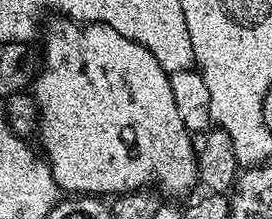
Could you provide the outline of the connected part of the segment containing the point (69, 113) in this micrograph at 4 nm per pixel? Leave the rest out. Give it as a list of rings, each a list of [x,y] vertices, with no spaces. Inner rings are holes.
[[[57,18],[57,21],[45,32],[45,52],[43,48],[43,59],[40,61],[39,71],[31,84],[31,95],[37,105],[39,117],[39,136],[41,134],[42,148],[40,151],[48,163],[58,189],[65,191],[66,188],[69,191],[66,193],[69,194],[92,194],[98,198],[109,198],[114,194],[135,192],[139,188],[152,186],[162,193],[170,192],[173,195],[170,197],[181,198],[177,196],[191,191],[193,184],[195,188],[198,183],[195,140],[183,126],[183,118],[179,118],[179,109],[175,107],[175,97],[171,94],[169,73],[163,70],[163,66],[159,66],[159,62],[155,58],[155,54],[151,54],[151,50],[147,50],[131,38],[123,38],[123,34],[119,34],[119,30],[111,30],[111,26],[106,24],[82,24],[68,18]]]

